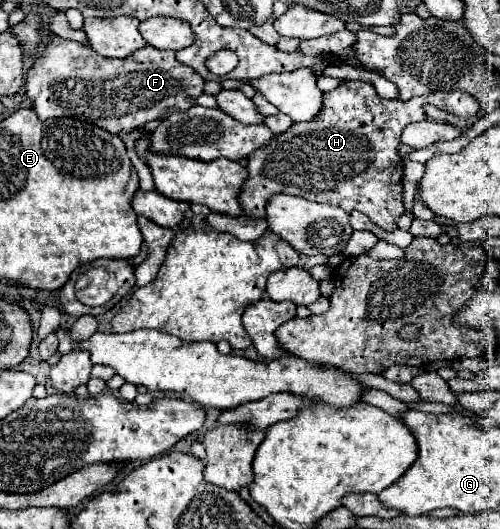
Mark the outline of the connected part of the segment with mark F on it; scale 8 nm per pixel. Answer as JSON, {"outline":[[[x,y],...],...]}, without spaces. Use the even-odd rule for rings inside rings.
{"outline":[[[51,35],[45,41],[45,47],[35,57],[31,69],[27,71],[27,83],[25,83],[25,95],[33,105],[33,111],[41,121],[51,117],[81,117],[113,135],[129,133],[145,125],[145,121],[165,119],[173,111],[185,111],[195,105],[195,99],[203,93],[203,77],[197,75],[191,67],[179,63],[175,59],[173,51],[159,51],[153,47],[139,49],[137,53],[131,53],[123,59],[107,59],[97,55],[91,47],[61,39],[57,35]]]}

